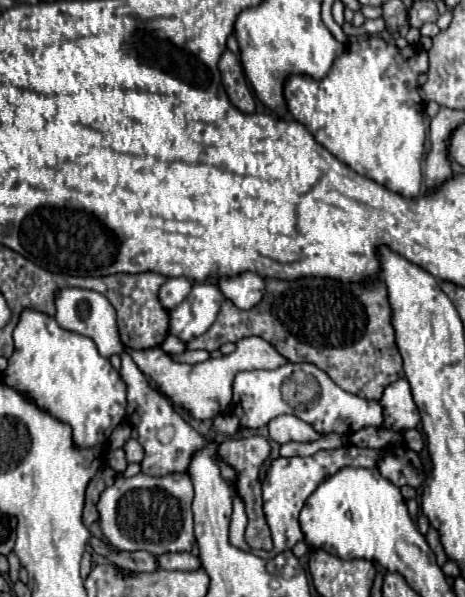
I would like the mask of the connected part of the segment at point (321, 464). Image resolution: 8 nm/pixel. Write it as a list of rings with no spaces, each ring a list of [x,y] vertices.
[[[340,447],[340,449],[332,449],[332,451],[318,451],[310,457],[278,457],[276,461],[272,461],[270,471],[262,483],[262,491],[264,491],[264,513],[266,513],[266,521],[270,525],[272,531],[272,541],[274,541],[274,549],[270,553],[266,551],[254,551],[258,557],[262,559],[272,559],[274,555],[292,549],[298,541],[304,539],[304,533],[300,529],[298,523],[298,515],[300,509],[304,507],[304,501],[310,497],[310,493],[330,475],[334,475],[338,469],[342,467],[374,467],[376,459],[380,457],[380,451],[376,449],[360,449],[354,447]]]

